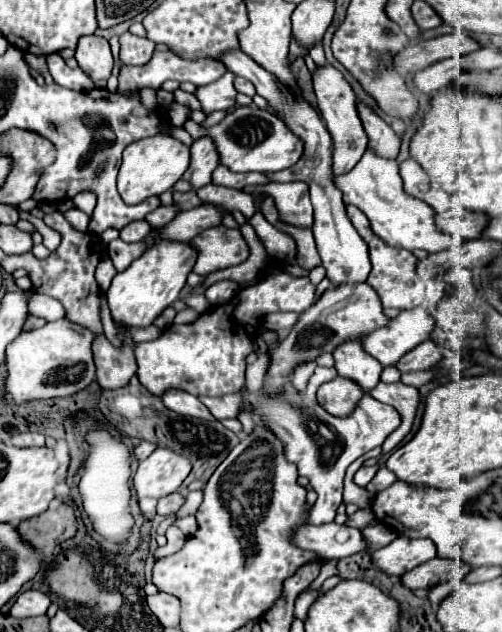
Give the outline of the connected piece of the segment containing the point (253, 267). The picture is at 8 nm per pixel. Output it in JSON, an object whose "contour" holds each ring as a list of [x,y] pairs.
{"contour":[[[248,222],[240,227],[241,233],[250,249],[248,259],[240,265],[207,274],[203,284],[201,284],[203,288],[211,286],[211,284],[215,284],[215,282],[220,280],[232,280],[238,284],[250,282],[262,273],[267,252],[256,235],[254,228]]]}

